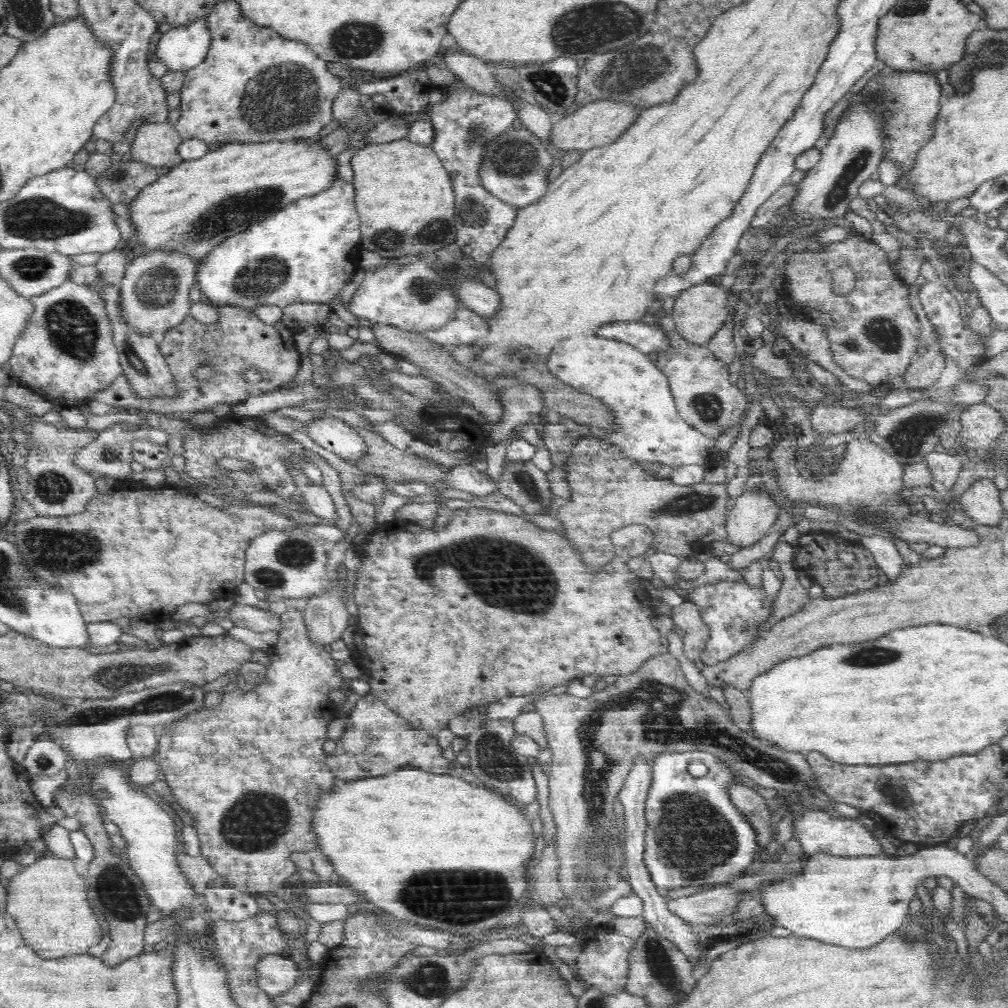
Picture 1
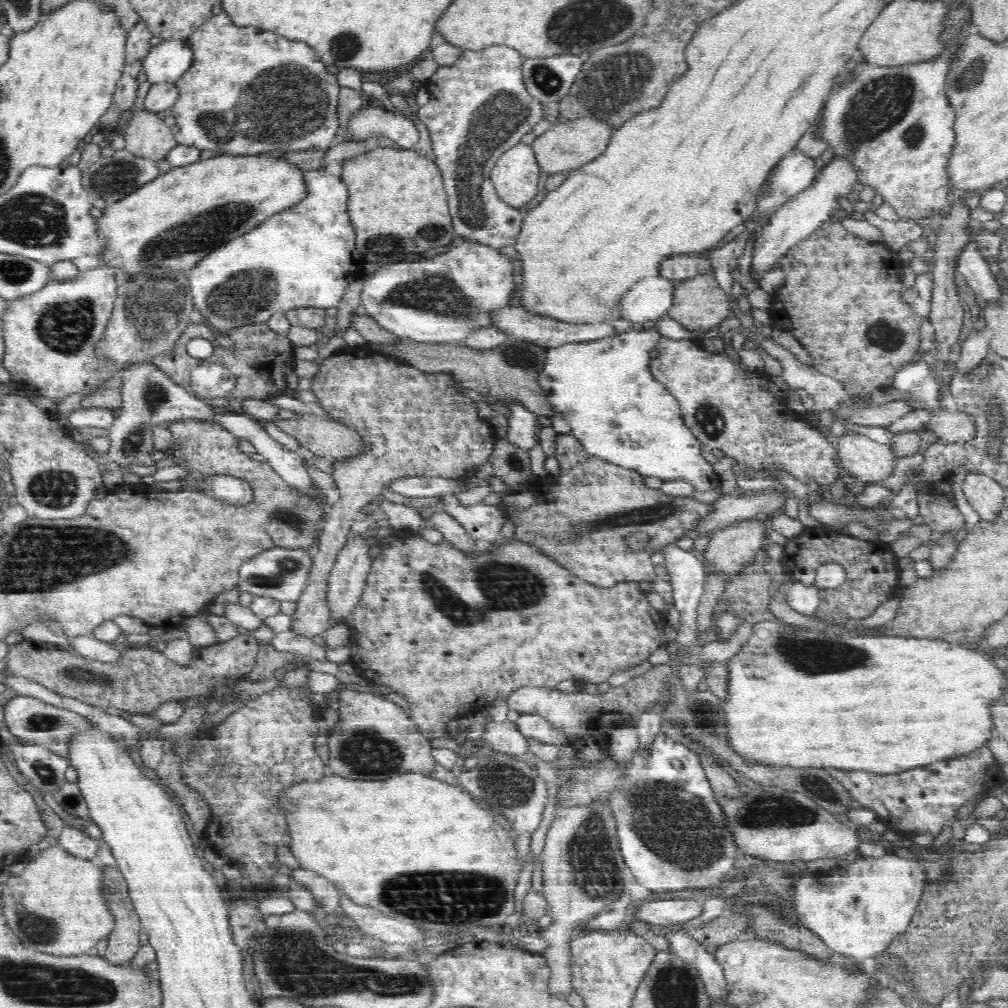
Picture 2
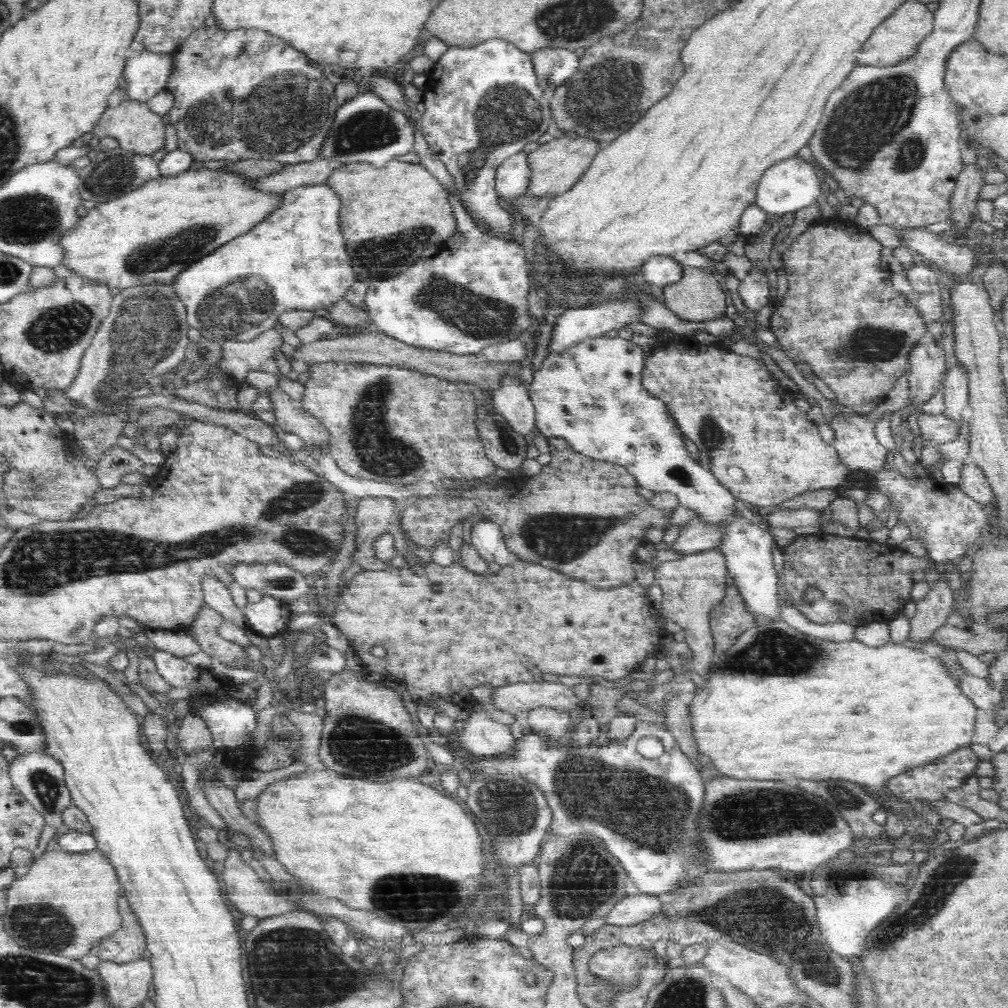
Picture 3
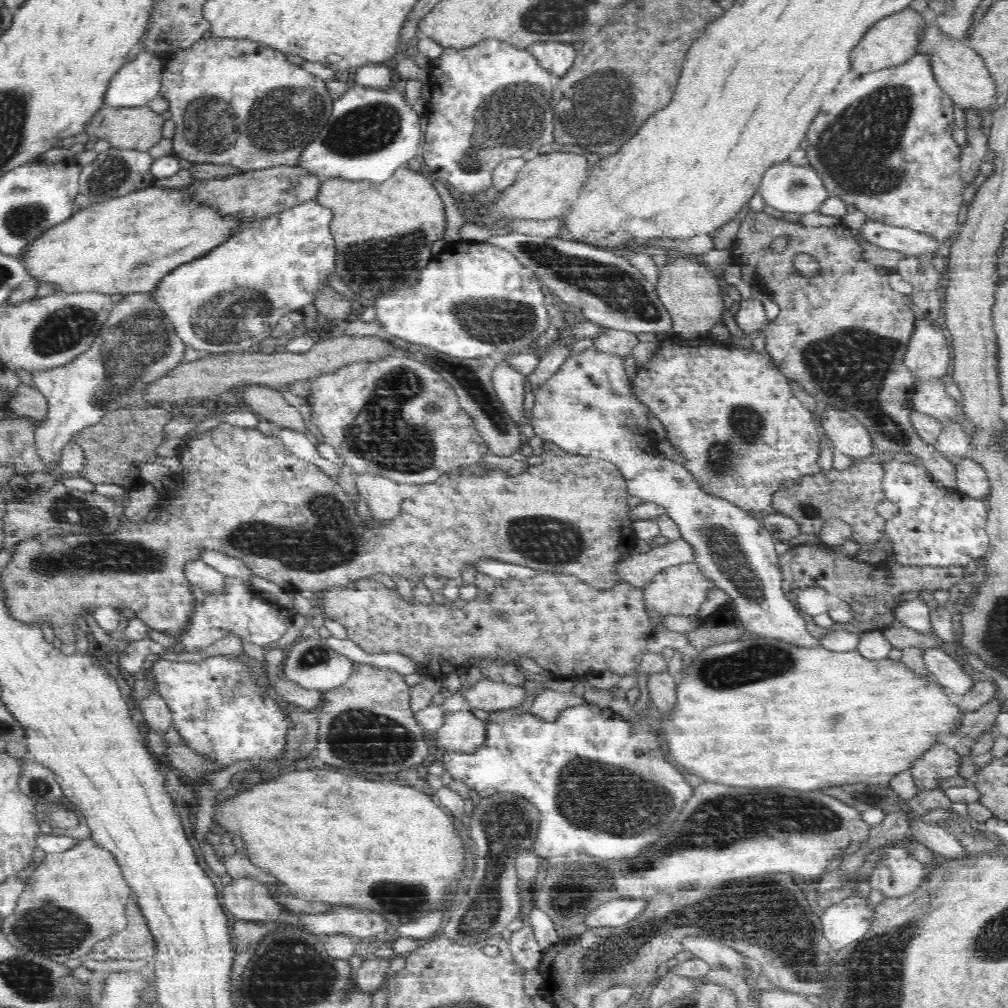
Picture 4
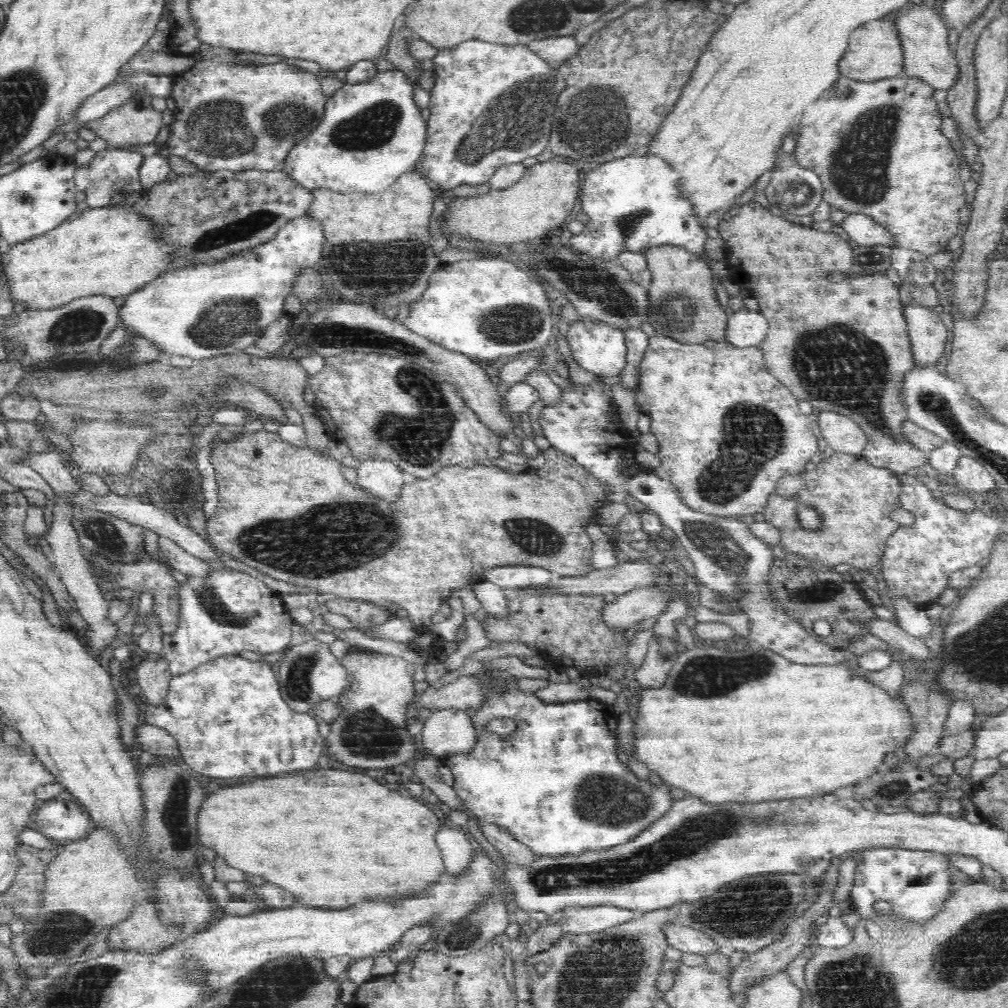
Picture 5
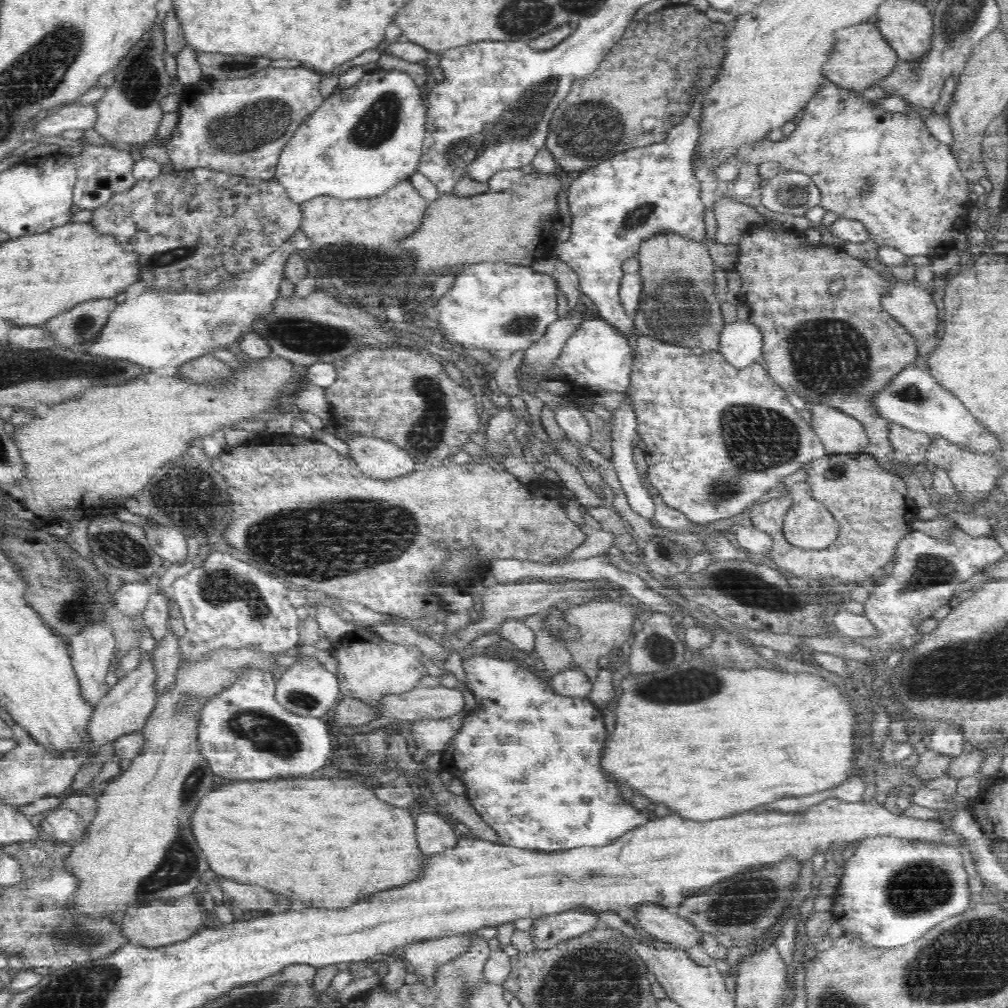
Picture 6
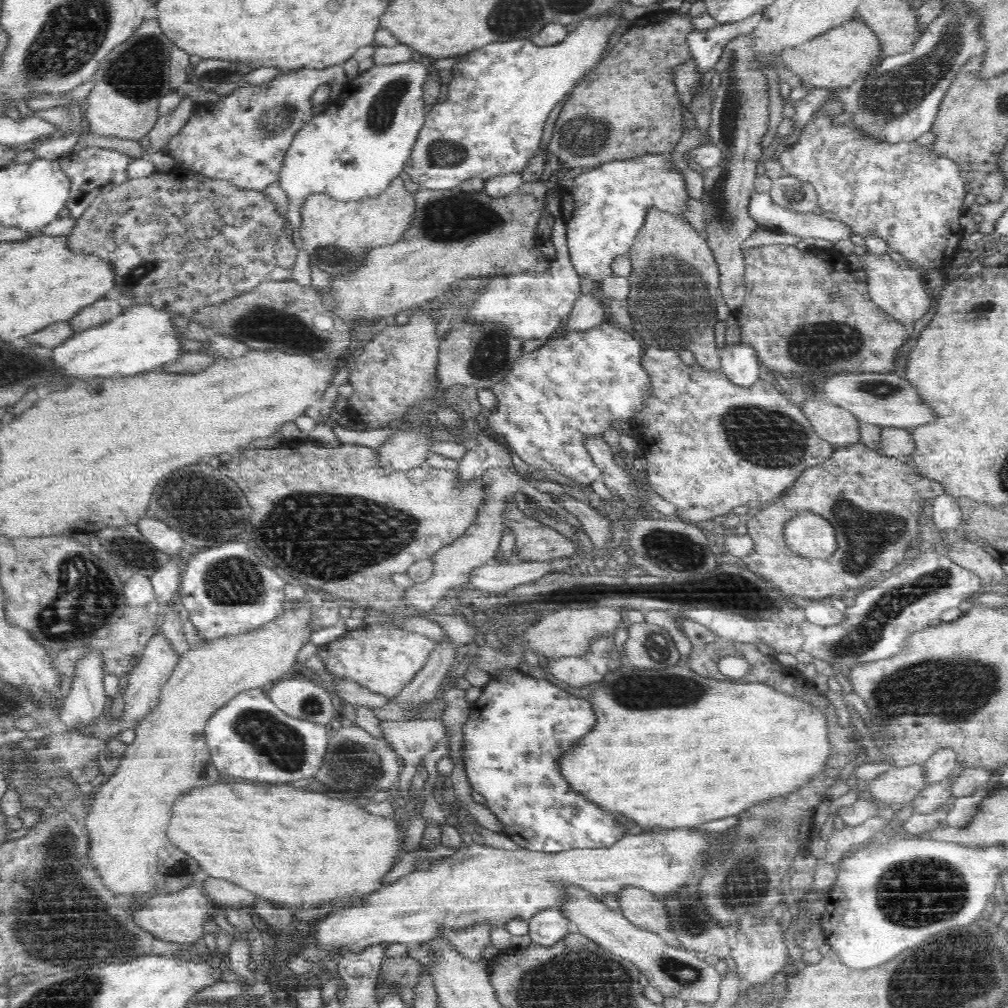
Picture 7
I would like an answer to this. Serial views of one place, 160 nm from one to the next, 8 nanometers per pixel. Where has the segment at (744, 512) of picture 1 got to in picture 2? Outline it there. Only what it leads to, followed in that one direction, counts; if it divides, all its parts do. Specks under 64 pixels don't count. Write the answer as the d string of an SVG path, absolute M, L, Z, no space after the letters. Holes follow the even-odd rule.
M755 517L750 521L745 521L744 523L715 532L712 535L712 540L708 542L705 552L699 554L705 573L723 572L727 576L728 582L736 578L748 561L754 558L758 551L762 550L766 538L765 526L766 522L759 522Z

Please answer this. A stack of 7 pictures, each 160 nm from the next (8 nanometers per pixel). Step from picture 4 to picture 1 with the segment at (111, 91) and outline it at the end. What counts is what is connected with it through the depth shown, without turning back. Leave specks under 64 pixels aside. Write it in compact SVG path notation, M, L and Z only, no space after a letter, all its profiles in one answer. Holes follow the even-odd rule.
M205 17L195 21L192 25L174 28L162 35L156 46L155 56L166 65L169 72L186 72L204 61L210 42L212 42L212 37L208 33L208 23Z

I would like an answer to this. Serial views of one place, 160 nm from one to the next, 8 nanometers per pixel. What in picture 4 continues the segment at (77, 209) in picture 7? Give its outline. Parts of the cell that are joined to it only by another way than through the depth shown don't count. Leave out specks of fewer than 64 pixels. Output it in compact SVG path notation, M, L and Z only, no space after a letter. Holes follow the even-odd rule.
M111 147L107 151L99 152L95 160L81 167L79 193L88 196L92 203L103 203L111 198L126 196L136 190L144 190L152 186L157 179L151 175L152 161L148 151Z

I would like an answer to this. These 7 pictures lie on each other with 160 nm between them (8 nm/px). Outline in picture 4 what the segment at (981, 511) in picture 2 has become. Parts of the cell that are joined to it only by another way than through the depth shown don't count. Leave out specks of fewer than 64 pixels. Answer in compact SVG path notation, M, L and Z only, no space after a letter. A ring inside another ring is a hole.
M968 457L954 465L957 489L960 490L960 493L974 499L988 498L991 492L991 483L982 465Z

